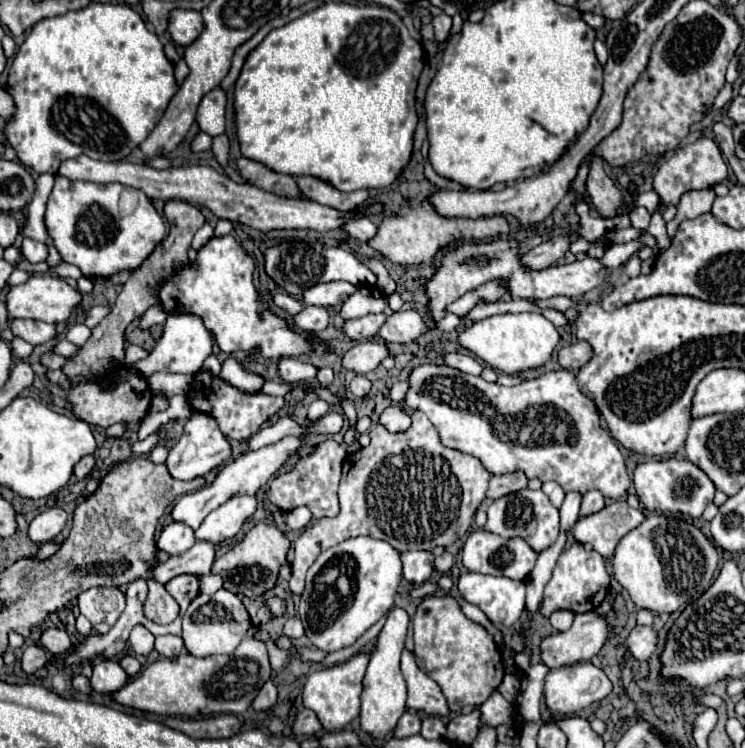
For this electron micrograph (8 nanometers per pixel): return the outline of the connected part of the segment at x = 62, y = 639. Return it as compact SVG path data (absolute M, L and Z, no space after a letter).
M48 628L42 632L40 636L40 642L42 646L52 652L52 654L62 654L64 650L68 650L72 646L68 634L64 630L58 630L58 628Z

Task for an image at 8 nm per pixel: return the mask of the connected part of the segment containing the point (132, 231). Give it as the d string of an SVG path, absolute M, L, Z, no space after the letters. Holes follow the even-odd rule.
M56 176L54 190L46 204L46 230L54 248L64 262L74 264L86 278L104 278L118 272L132 272L152 254L166 234L164 220L154 210L150 198L138 192L138 208L130 216L120 216L118 200L126 190L122 184L94 184L94 182L70 182ZM110 216L118 224L120 232L110 232Z

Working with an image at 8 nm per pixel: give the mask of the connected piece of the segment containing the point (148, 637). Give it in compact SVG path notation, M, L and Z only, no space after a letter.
M140 624L130 632L128 642L136 654L150 654L154 650L154 636Z

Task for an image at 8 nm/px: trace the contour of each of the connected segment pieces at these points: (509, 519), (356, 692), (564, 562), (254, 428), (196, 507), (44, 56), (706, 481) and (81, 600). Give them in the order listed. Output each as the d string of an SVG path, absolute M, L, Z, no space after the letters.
M524 488L520 492L502 496L498 500L494 500L488 508L488 522L486 522L486 530L494 532L494 534L502 534L508 538L520 536L524 538L536 552L542 552L546 548L552 546L552 542L556 542L558 534L560 534L560 516L558 510L550 504L548 496L542 490L530 490Z
M360 652L344 664L324 668L324 670L318 670L318 672L308 676L304 692L302 692L304 706L316 712L324 730L330 730L330 732L342 730L346 724L350 724L360 714L362 678L364 678L364 672L368 668L368 658L370 658L370 652Z
M572 544L558 558L552 578L544 588L544 602L542 602L540 612L544 616L550 616L558 608L572 610L572 612L590 612L600 606L608 590L610 590L610 574L606 570L604 558L596 552L586 552L582 544Z
M200 370L194 376L194 382L188 390L188 402L196 412L210 414L218 422L220 432L232 440L248 440L252 434L256 434L260 430L260 426L270 416L274 416L284 406L282 396L270 396L270 394L262 394L262 392L254 392L254 394L242 392L242 390L230 386L228 382L224 382L222 378L212 376L208 370Z
M286 436L286 438L282 438L282 440L276 442L276 444L264 446L264 448L260 448L260 450L256 450L256 452L246 452L246 454L242 454L240 458L232 460L232 462L226 464L222 470L218 470L218 474L216 474L216 478L214 478L214 482L212 482L210 486L202 486L202 488L196 490L196 492L184 494L184 496L176 502L176 506L174 506L174 510L172 510L172 518L174 518L174 520L180 520L180 522L184 522L184 524L188 524L190 528L196 530L196 528L204 522L204 518L206 518L214 508L218 508L220 504L224 504L228 498L238 496L238 494L256 494L258 488L262 488L268 480L272 480L272 478L282 470L282 466L286 464L286 460L288 460L292 454L296 454L296 452L300 450L300 446L302 446L302 438L300 438L300 436Z
M90 2L82 10L66 12L62 16L54 16L54 18L42 18L40 22L36 22L32 26L32 30L26 34L26 40L18 48L18 54L16 54L12 66L10 66L6 90L14 98L14 104L16 104L14 116L4 126L4 138L6 138L8 146L14 148L18 160L26 168L30 168L32 172L36 172L36 174L42 174L42 172L56 174L60 162L64 162L68 158L76 158L80 154L90 156L94 160L104 160L104 162L116 162L116 160L124 160L126 156L130 156L130 152L134 148L138 148L148 138L148 134L154 130L154 126L160 122L160 118L162 118L170 98L176 94L178 86L176 86L176 80L174 80L174 66L164 56L162 42L158 40L158 36L154 32L150 32L146 28L144 20L128 4L122 4L122 2Z
M668 458L668 460L650 460L644 464L638 464L634 470L634 488L642 504L652 510L652 512L682 512L690 514L692 518L700 518L704 508L712 502L714 498L714 484L712 480L690 460L678 460L678 458Z
M98 586L82 592L78 596L78 606L80 606L80 612L92 622L94 630L98 634L104 634L116 624L118 616L126 606L126 598L124 598L124 592L114 586L110 588Z

